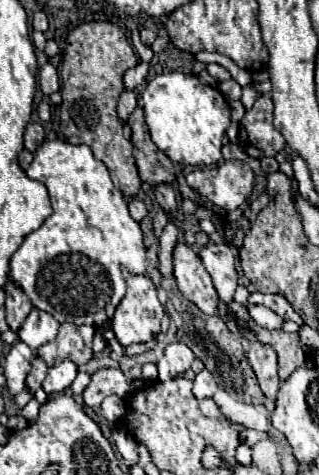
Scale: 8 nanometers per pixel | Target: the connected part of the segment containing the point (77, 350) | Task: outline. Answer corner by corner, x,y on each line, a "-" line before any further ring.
63,323
59,327
59,335
39,347
37,355
49,365
57,365
65,359
71,359
75,365
85,365
91,359
91,341
95,335
95,327
89,325
73,325

